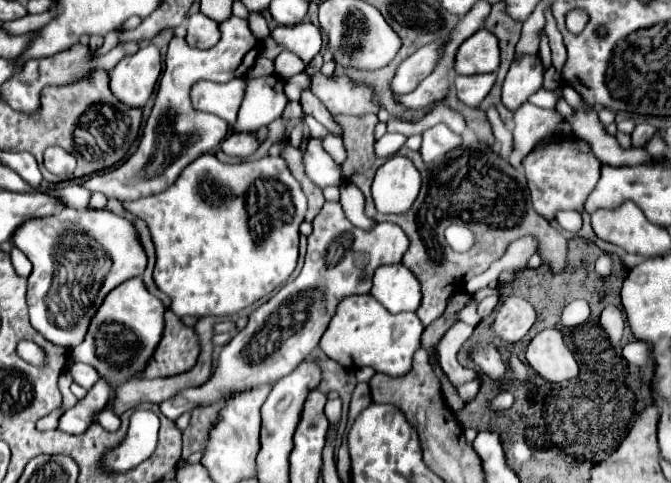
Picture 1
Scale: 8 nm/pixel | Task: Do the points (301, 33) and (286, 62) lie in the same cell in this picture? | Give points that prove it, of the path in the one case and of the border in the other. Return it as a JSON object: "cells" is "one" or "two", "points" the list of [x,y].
{"cells":"two","points":[[284,50],[291,51],[291,53],[295,53],[295,55],[301,57],[301,59],[306,64]]}

